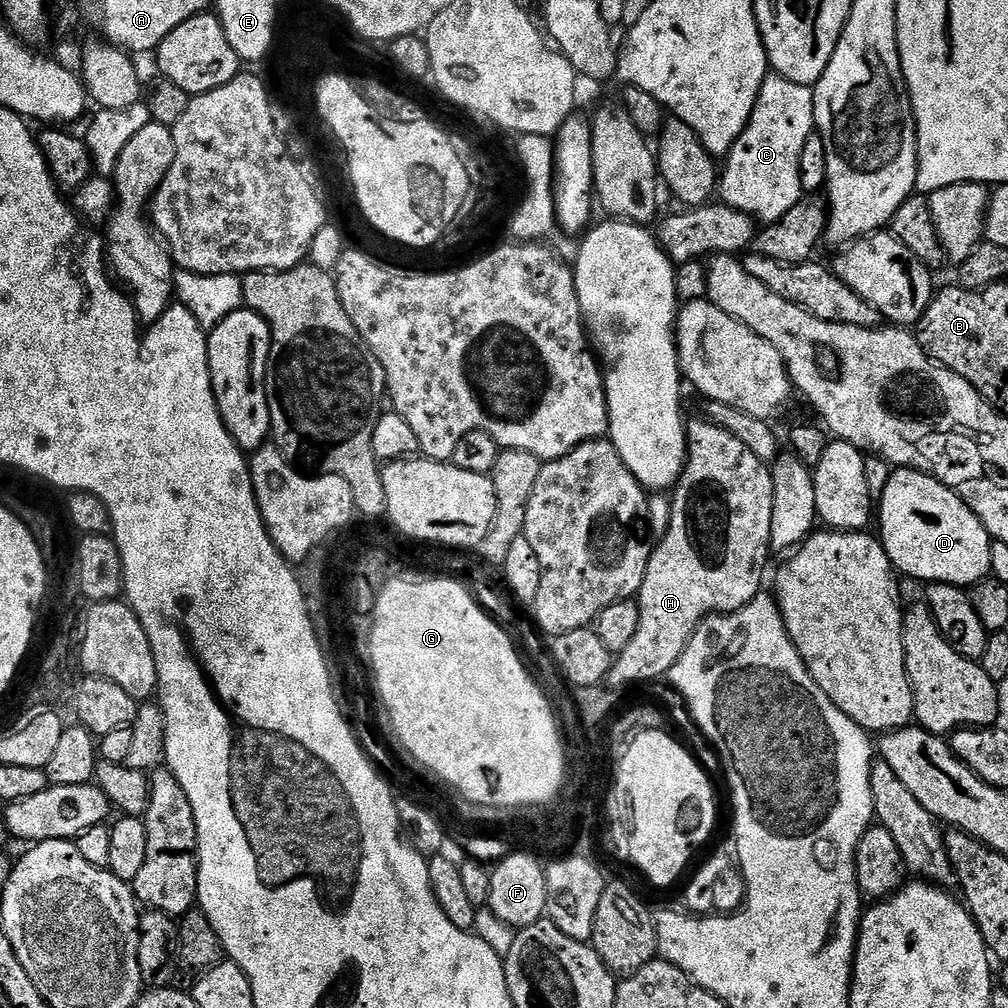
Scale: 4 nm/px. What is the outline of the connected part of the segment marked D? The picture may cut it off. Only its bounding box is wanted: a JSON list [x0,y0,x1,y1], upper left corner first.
[878,468,993,589]

